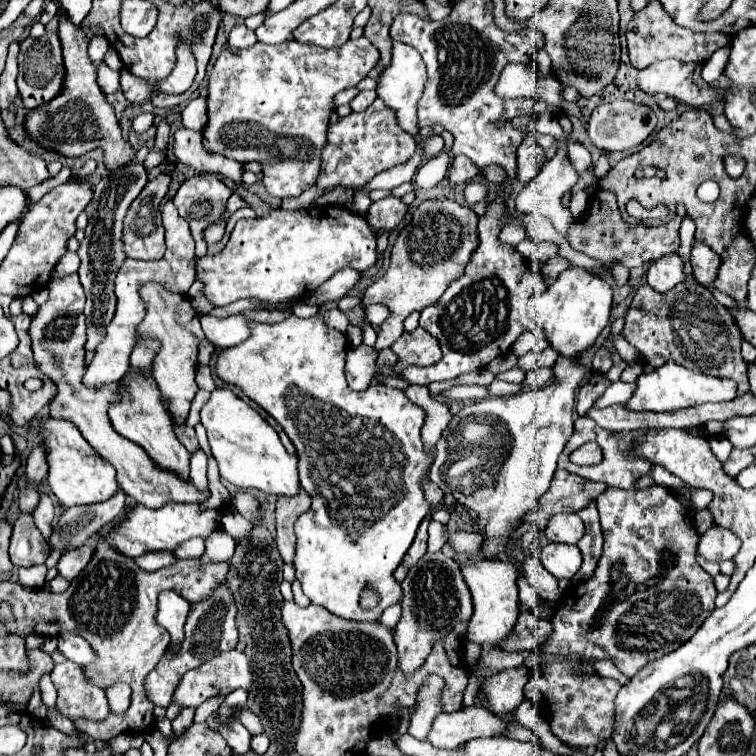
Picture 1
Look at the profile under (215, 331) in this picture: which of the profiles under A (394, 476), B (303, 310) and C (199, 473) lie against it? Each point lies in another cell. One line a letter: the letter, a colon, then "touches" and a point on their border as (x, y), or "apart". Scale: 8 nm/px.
A: touches (244, 340)
B: apart
C: apart

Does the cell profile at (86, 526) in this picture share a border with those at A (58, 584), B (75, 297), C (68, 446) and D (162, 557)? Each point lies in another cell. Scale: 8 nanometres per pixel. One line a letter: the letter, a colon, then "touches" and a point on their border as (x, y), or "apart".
A: apart
B: touches (124, 493)
C: touches (93, 503)
D: apart

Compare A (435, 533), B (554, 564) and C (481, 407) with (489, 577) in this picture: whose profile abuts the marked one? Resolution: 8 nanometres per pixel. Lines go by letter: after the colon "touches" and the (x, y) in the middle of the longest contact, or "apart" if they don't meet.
A: touches (443, 533)
B: apart
C: touches (484, 556)

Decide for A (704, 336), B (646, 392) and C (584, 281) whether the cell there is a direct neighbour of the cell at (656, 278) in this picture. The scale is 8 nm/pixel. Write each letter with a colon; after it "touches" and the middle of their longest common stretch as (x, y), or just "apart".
A: touches (663, 291)
B: apart
C: apart

